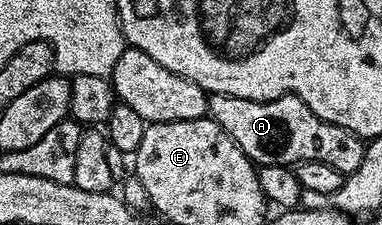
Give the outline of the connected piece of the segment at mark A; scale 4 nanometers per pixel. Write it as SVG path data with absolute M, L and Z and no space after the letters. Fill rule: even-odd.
M213 93L208 100L209 119L215 120L240 146L240 150L255 165L284 164L298 166L301 160L315 160L327 164L341 174L355 172L364 162L366 144L362 137L352 134L340 126L320 119L298 96L281 96L275 100L245 100L230 96L222 100L222 94Z

